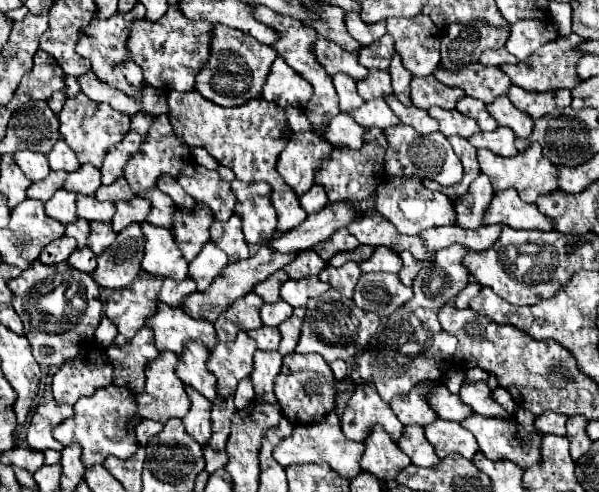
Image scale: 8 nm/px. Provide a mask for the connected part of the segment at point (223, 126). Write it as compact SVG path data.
M197 90L191 92L169 92L169 120L177 138L181 138L189 148L205 148L221 166L227 166L235 172L241 182L267 182L271 184L271 202L277 210L277 230L287 232L299 226L307 214L299 206L297 194L281 182L281 176L275 170L275 162L289 142L291 128L285 116L285 110L277 110L273 102L265 102L265 98L253 98L235 108L223 108L209 100L205 100Z

